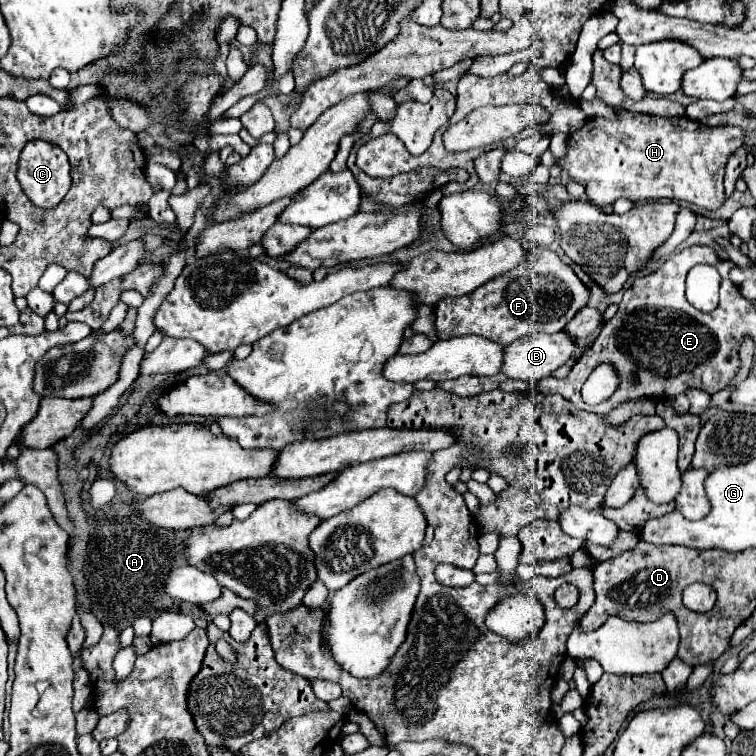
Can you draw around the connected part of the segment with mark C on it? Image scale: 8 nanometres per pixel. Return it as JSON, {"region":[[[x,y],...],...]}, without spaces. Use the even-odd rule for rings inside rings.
{"region":[[[31,140],[27,142],[27,146],[21,152],[21,160],[19,160],[19,172],[17,178],[25,190],[25,194],[29,196],[29,200],[41,208],[53,208],[61,202],[61,198],[67,194],[69,184],[71,184],[71,174],[69,174],[69,160],[67,154],[45,140]]]}

